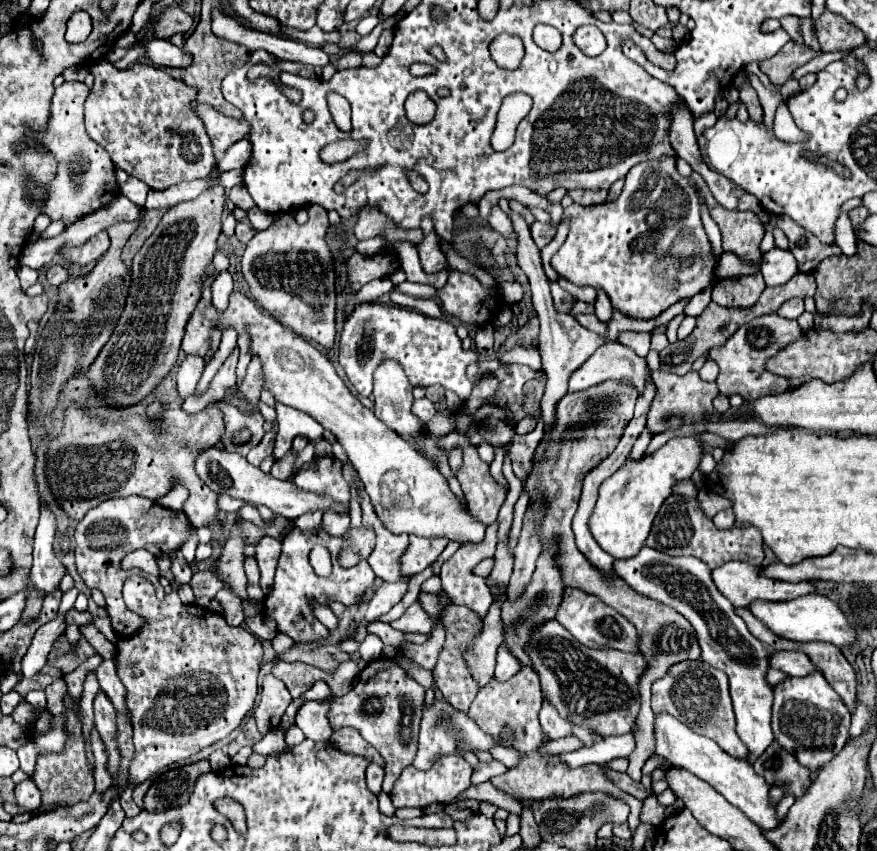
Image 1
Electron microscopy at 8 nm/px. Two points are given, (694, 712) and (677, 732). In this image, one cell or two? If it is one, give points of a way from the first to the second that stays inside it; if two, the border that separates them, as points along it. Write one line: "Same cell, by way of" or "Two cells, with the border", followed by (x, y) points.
Two cells, with the border (655, 713), (666, 711), (669, 715), (675, 716), (680, 722), (686, 724), (696, 734), (701, 734), (706, 736), (706, 738), (714, 740), (718, 746)

